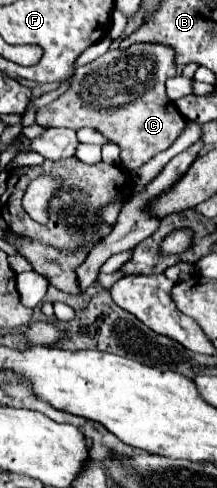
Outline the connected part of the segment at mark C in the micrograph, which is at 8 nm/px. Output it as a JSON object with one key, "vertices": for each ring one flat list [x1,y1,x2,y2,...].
{"vertices":[[135,44,129,50,119,48,107,50,103,56,75,70,75,80,71,78,69,88,57,100,37,110,35,124,43,128,71,128,71,130,79,130,83,126,95,128,119,144,121,162,133,172,141,168,145,162,149,162,155,154,167,150,185,128,185,118,177,112,175,104,171,106,165,94,165,80,175,76,173,58,175,52,169,46,161,44]]}

